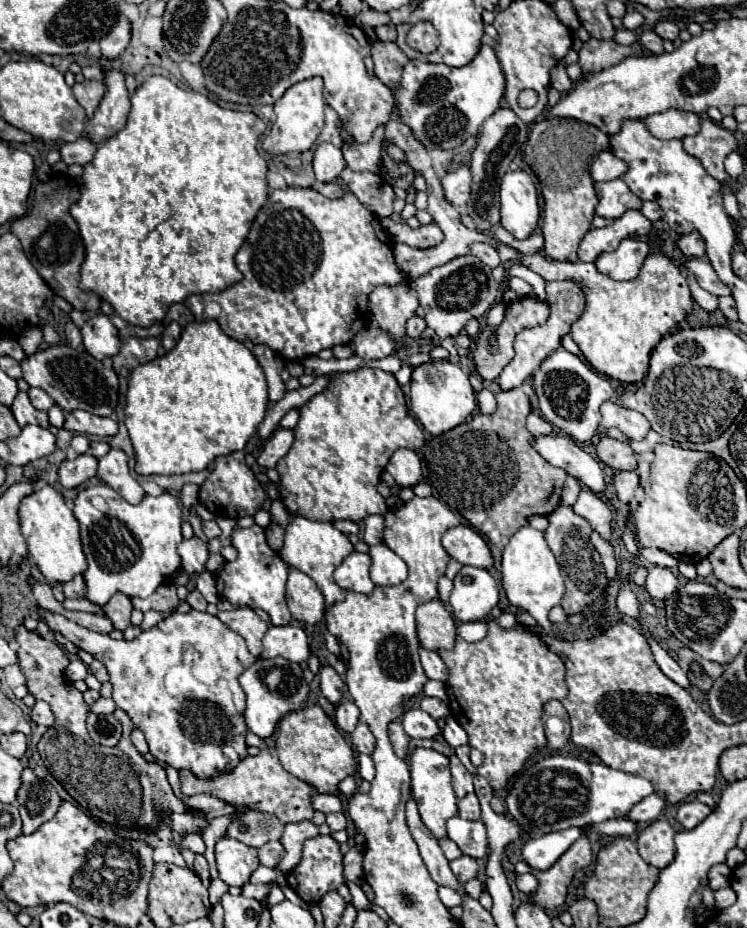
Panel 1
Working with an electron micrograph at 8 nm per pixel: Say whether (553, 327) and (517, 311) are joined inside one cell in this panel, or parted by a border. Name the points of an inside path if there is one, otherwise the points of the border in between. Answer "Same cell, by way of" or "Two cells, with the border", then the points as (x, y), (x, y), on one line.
Two cells, with the border (497, 381), (497, 377), (501, 375), (503, 367), (514, 357), (513, 343), (517, 333), (527, 327), (543, 325), (549, 318), (550, 304), (547, 302)

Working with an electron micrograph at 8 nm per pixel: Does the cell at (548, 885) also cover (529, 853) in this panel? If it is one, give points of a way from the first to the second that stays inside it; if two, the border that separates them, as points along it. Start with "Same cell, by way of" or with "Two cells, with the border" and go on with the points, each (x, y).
Two cells, with the border (534, 870), (546, 871), (549, 867), (552, 867), (553, 863), (579, 837), (586, 835)

